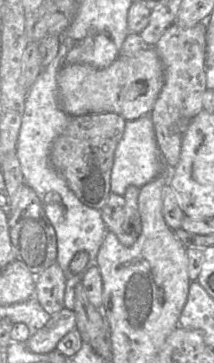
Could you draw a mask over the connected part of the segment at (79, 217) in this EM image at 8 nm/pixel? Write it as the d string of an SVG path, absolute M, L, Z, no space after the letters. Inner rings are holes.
M61 36L58 55L45 67L29 88L16 153L25 183L37 195L56 232L58 250L56 264L64 271L66 279L71 278L67 277L69 265L73 257L79 252L89 254L90 261L85 270L95 265L96 254L107 231L109 231L101 217L100 210L84 205L50 163L51 146L54 140L66 129L72 118L61 108L55 90L55 80L57 80L65 63L64 59L69 50L70 38Z

